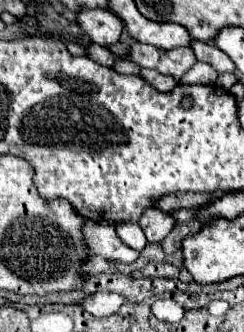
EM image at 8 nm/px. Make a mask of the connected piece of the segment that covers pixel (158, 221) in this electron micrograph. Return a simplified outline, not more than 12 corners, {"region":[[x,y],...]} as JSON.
{"region":[[157,208],[139,216],[147,242],[161,242],[173,218]]}

